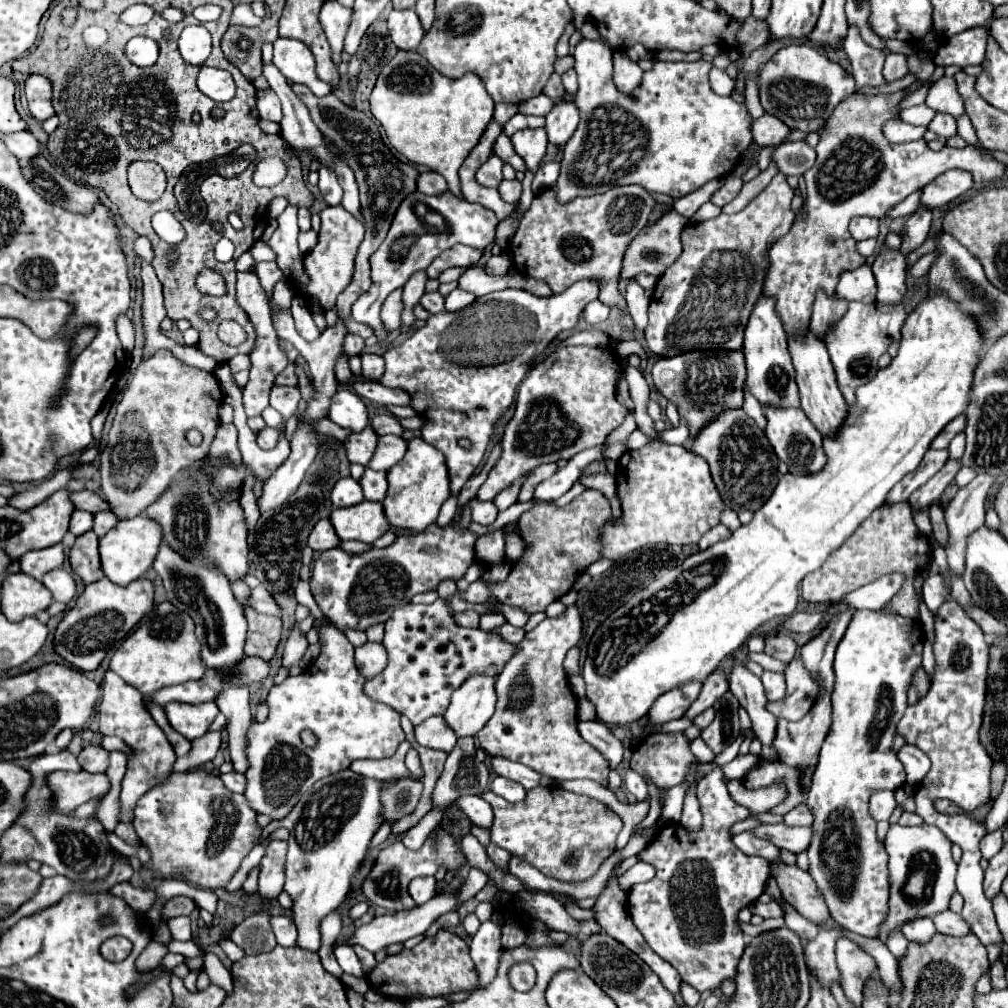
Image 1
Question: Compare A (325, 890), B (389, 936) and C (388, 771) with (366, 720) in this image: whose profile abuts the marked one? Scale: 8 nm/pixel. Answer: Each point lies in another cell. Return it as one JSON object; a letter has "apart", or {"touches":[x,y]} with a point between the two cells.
{"A":{"touches":[308,790]},"B":"apart","C":{"touches":[378,759]}}

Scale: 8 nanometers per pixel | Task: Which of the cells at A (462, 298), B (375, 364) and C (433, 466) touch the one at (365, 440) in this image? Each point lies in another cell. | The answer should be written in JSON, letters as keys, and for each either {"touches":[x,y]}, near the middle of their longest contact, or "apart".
{"A":"apart","B":"apart","C":"apart"}

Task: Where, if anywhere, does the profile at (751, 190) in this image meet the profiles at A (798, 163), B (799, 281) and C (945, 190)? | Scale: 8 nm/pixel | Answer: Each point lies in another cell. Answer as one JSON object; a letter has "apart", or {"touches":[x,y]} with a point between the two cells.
{"A":{"touches":[775,166]},"B":"apart","C":"apart"}

